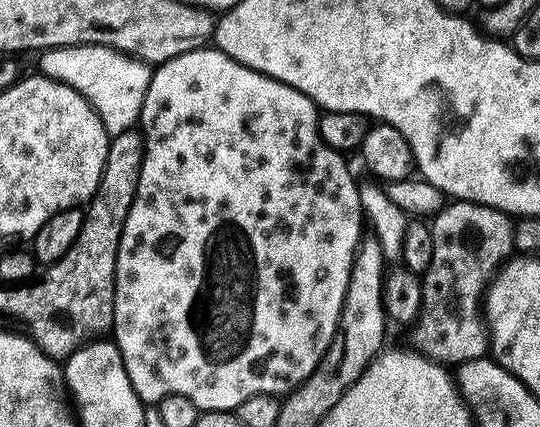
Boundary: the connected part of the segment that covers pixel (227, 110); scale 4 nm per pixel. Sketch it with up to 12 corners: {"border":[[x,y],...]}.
{"border":[[153,70],[112,340],[144,403],[289,395],[364,214],[319,106]]}

